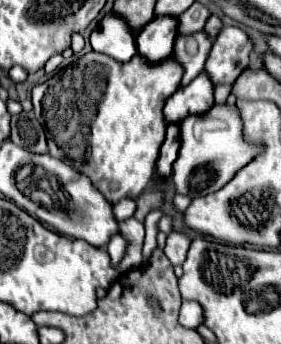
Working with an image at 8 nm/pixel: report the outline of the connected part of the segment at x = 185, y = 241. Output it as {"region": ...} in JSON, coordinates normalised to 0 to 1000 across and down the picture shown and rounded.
{"region":[[[623,669],[623,674],[609,674],[609,680],[594,686],[594,709],[587,709],[580,727],[587,727],[587,744],[616,762],[616,773],[651,767],[658,738],[665,738],[665,727],[673,727],[673,709],[680,709],[680,692],[673,692],[673,680],[658,680],[658,674]]]}

